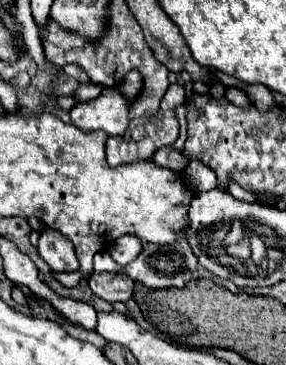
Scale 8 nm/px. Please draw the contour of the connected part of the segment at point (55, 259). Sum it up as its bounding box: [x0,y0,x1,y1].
[28,218,80,272]

